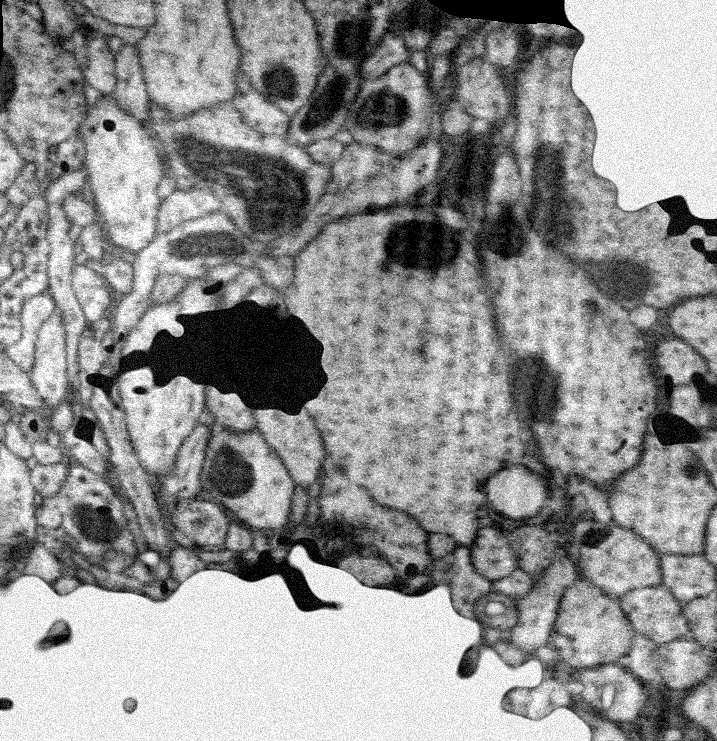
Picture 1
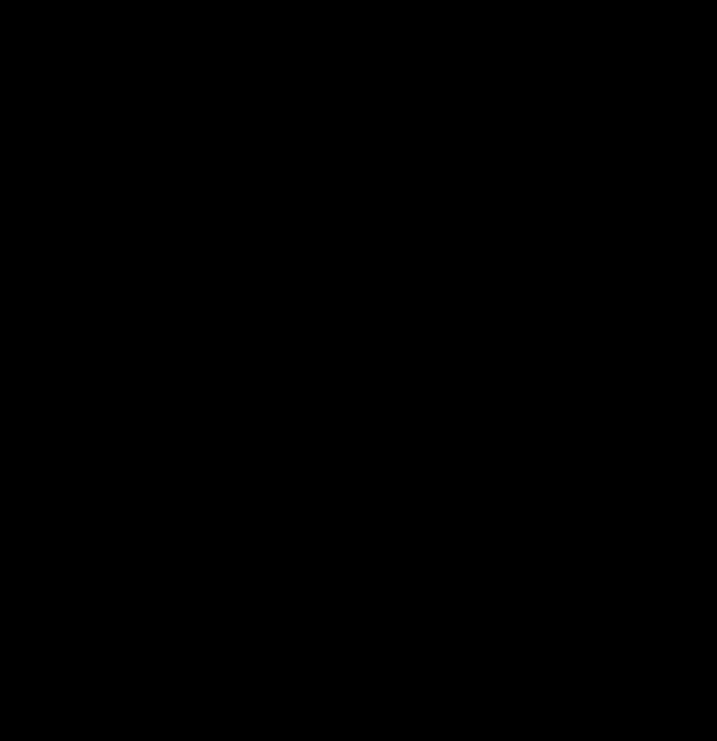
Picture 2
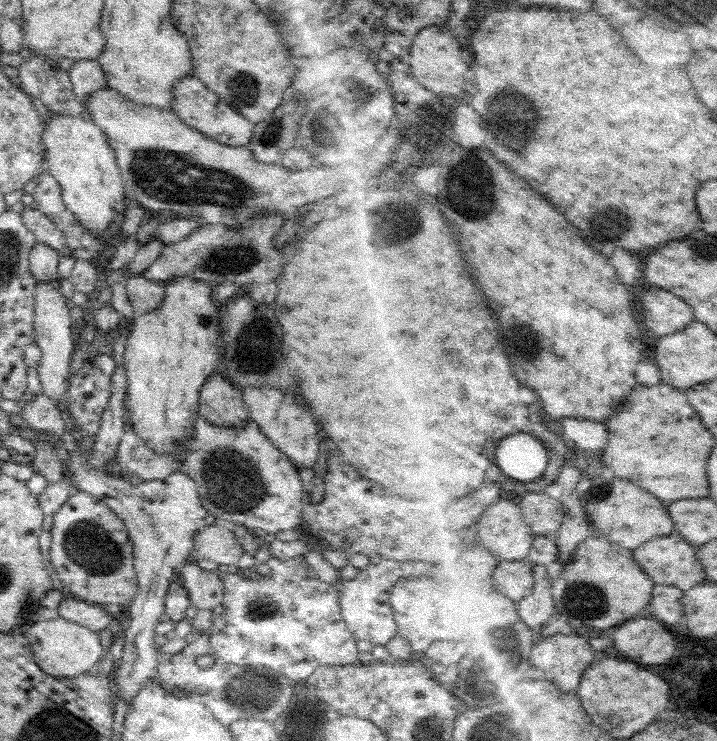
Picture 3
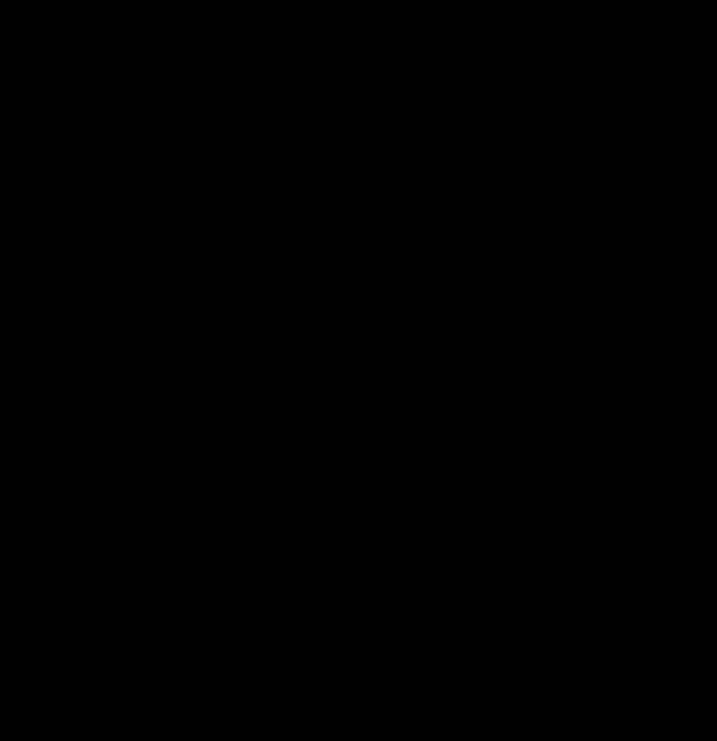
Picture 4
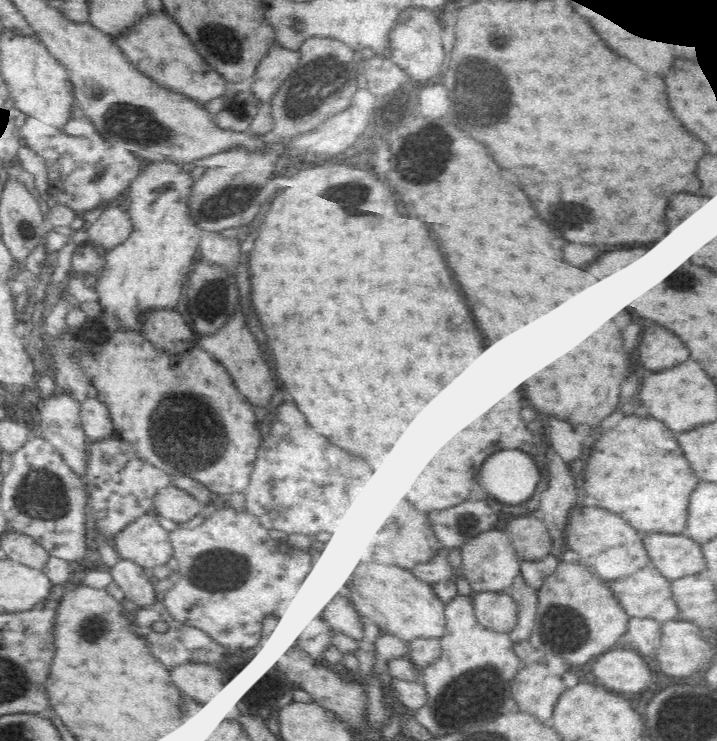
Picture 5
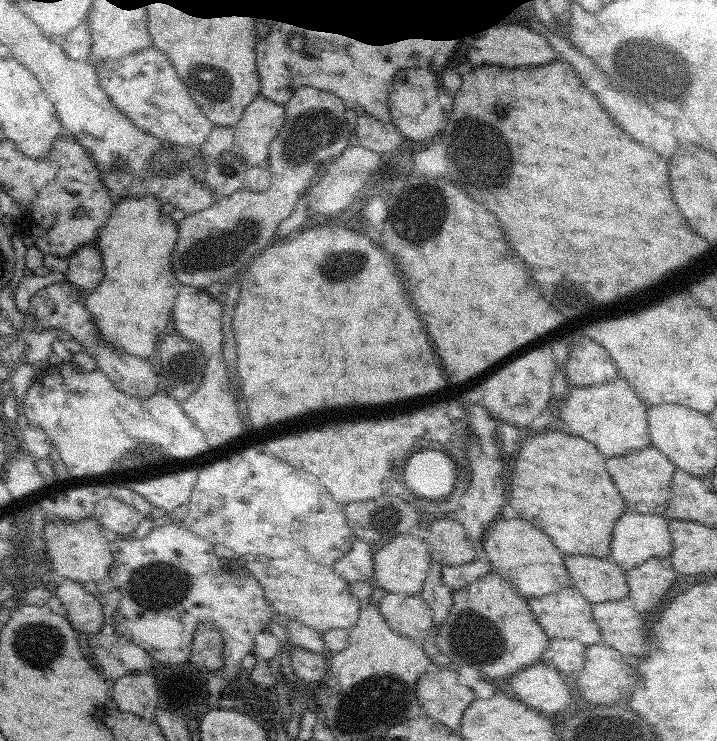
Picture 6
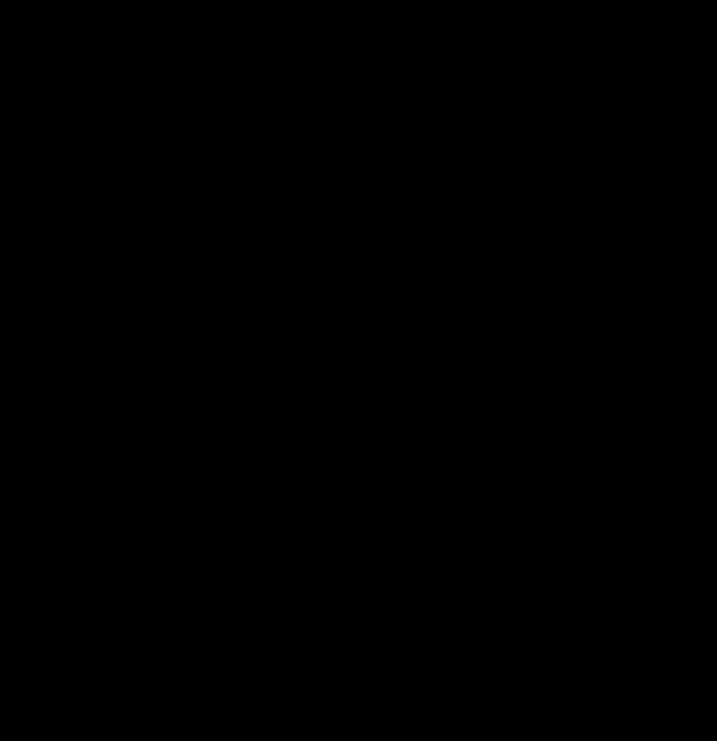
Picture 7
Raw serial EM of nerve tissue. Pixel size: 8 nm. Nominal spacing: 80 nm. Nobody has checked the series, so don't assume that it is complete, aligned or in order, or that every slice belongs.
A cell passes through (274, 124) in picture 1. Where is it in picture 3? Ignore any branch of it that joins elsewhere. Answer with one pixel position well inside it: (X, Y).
(193, 101)

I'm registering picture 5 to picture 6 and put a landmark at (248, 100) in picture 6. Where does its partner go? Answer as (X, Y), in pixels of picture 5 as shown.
(253, 52)

